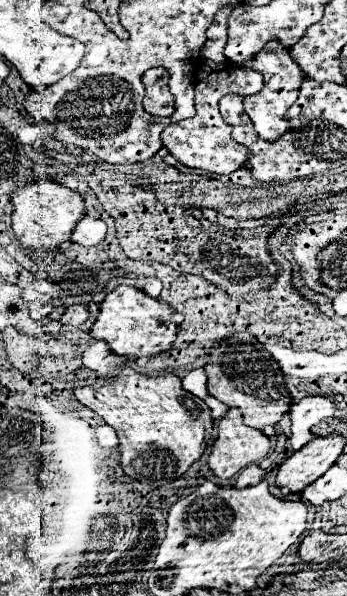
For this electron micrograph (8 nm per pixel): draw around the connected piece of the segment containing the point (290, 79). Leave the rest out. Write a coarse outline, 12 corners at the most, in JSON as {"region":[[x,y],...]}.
{"region":[[280,42],[252,62],[264,88],[244,108],[260,138],[288,130],[284,114],[306,74]]}

